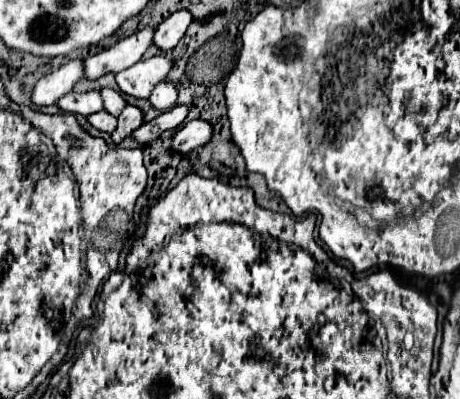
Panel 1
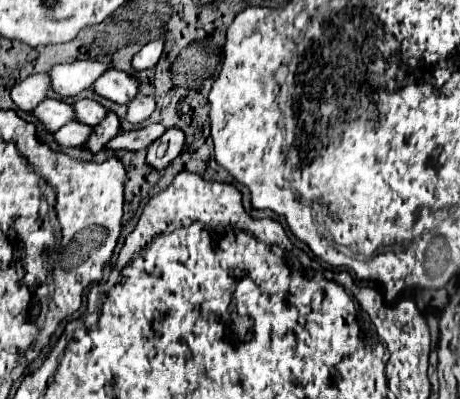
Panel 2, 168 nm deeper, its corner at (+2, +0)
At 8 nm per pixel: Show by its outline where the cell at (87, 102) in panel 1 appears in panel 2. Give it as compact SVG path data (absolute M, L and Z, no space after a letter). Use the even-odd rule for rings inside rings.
M47 98L47 100L39 102L39 106L35 106L33 116L43 124L43 128L47 132L53 134L63 124L71 122L71 118L73 118L73 106L65 104L61 100L55 100L55 98Z

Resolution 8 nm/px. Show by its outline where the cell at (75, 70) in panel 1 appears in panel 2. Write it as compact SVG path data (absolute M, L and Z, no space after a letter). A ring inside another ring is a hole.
M31 74L23 82L15 84L11 88L11 100L17 104L19 110L31 112L41 100L45 100L45 94L49 90L49 76L47 74Z

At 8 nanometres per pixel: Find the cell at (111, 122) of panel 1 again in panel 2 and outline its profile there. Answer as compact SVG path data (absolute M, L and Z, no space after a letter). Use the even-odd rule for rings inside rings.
M67 122L67 126L61 126L53 134L53 140L59 146L81 146L89 138L91 130L93 130L91 126L85 126L85 124L79 124L79 122Z

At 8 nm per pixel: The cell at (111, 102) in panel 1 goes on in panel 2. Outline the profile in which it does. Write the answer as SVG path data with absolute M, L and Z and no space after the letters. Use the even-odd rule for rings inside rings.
M85 98L85 100L77 100L75 104L73 104L73 110L75 110L75 122L83 122L83 124L87 124L87 126L95 126L95 124L99 124L101 120L103 120L103 116L107 114L107 110L101 106L101 104L97 104L95 100L89 100L89 98Z

